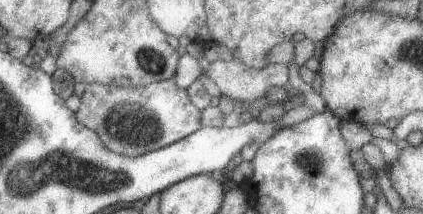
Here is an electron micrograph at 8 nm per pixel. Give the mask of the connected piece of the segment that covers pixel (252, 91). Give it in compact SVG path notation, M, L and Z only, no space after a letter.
M239 59L215 60L204 75L212 79L222 95L234 99L240 107L267 97L271 87L285 87L290 83L288 64L269 63L265 68L257 69Z

